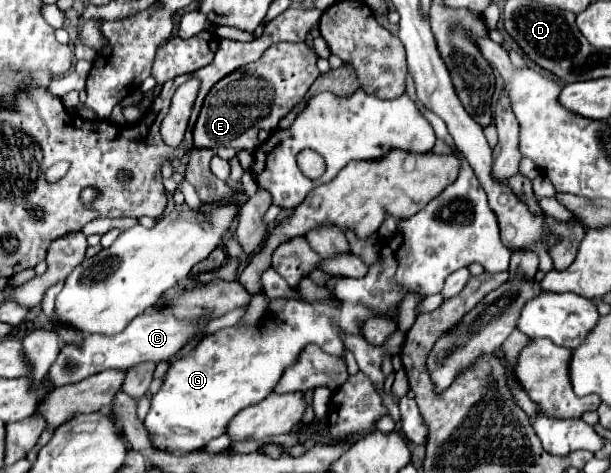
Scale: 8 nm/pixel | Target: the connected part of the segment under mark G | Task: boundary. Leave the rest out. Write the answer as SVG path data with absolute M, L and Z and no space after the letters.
M407 73L406 76L406 91L410 98L416 103L418 109L420 109L421 113L430 121L432 125L435 135L437 138L442 139L450 145L452 151L461 157L462 163L462 171L460 171L460 177L452 183L452 185L448 185L438 197L434 197L424 209L420 209L418 213L414 213L412 217L408 217L408 219L400 219L398 221L398 235L394 235L392 239L388 239L384 245L382 245L382 249L380 249L380 261L376 261L376 263L372 263L370 267L368 267L368 273L364 275L364 277L360 277L360 279L336 279L336 285L330 289L330 295L340 303L338 307L330 307L330 305L324 305L324 303L310 303L310 301L296 301L296 299L290 299L286 305L284 305L284 309L280 311L280 313L276 313L274 317L270 317L262 327L260 327L260 337L254 337L256 333L254 333L254 325L242 325L242 327L226 327L226 329L220 329L220 331L216 331L214 335L208 335L208 337L204 337L200 343L198 343L198 347L196 349L192 349L190 353L186 353L182 359L178 359L176 363L172 363L170 365L170 369L168 369L168 373L166 373L166 377L164 377L164 385L160 387L160 391L152 397L152 405L150 405L150 411L148 411L148 415L146 415L146 419L144 419L144 425L146 425L146 429L152 433L152 441L154 441L154 445L158 447L158 449L168 449L168 451L172 451L172 453L188 453L188 451L194 451L194 449L200 449L200 447L204 447L208 441L212 441L212 439L216 439L216 437L220 437L222 433L226 433L228 431L228 423L230 423L230 419L238 413L238 411L242 411L244 407L248 407L248 405L254 405L254 403L260 403L270 391L274 391L274 387L278 385L278 381L280 381L280 377L282 377L282 373L290 367L290 365L294 365L296 361L298 361L298 357L300 357L300 353L304 351L304 347L306 345L318 345L324 353L336 353L336 355L344 355L344 351L346 351L346 347L344 347L344 341L342 341L342 337L340 337L340 333L338 331L344 331L344 333L348 333L348 335L358 335L358 337L364 337L362 335L362 323L364 321L368 321L370 317L380 317L380 315L384 315L384 313L388 313L390 309L396 309L402 301L404 301L404 297L408 295L408 293L416 293L416 295L420 295L422 299L426 299L426 297L430 297L430 295L436 295L436 293L440 293L442 289L444 289L444 281L446 281L446 277L450 275L450 273L454 273L454 271L458 271L458 269L462 269L462 267L468 267L468 265L472 265L472 263L480 263L482 267L488 273L502 273L502 271L508 271L508 265L510 265L511 251L508 251L504 245L502 245L502 241L500 241L500 237L498 237L498 221L496 221L496 215L492 213L492 209L490 209L490 205L488 205L488 199L486 199L486 193L484 193L484 189L482 189L482 185L480 185L480 181L476 179L476 175L472 173L472 169L470 169L470 165L466 163L464 157L458 153L454 147L454 141L450 134L448 133L448 129L446 124L440 117L436 114L428 111L426 107L424 107L423 103L421 103L416 96L415 84L412 76Z

